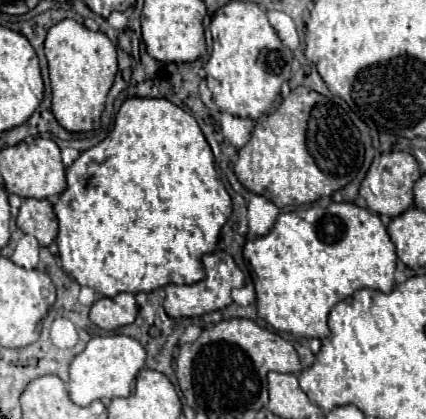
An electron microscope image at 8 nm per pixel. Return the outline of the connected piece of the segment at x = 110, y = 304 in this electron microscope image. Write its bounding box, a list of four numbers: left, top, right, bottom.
[90,293,138,329]

